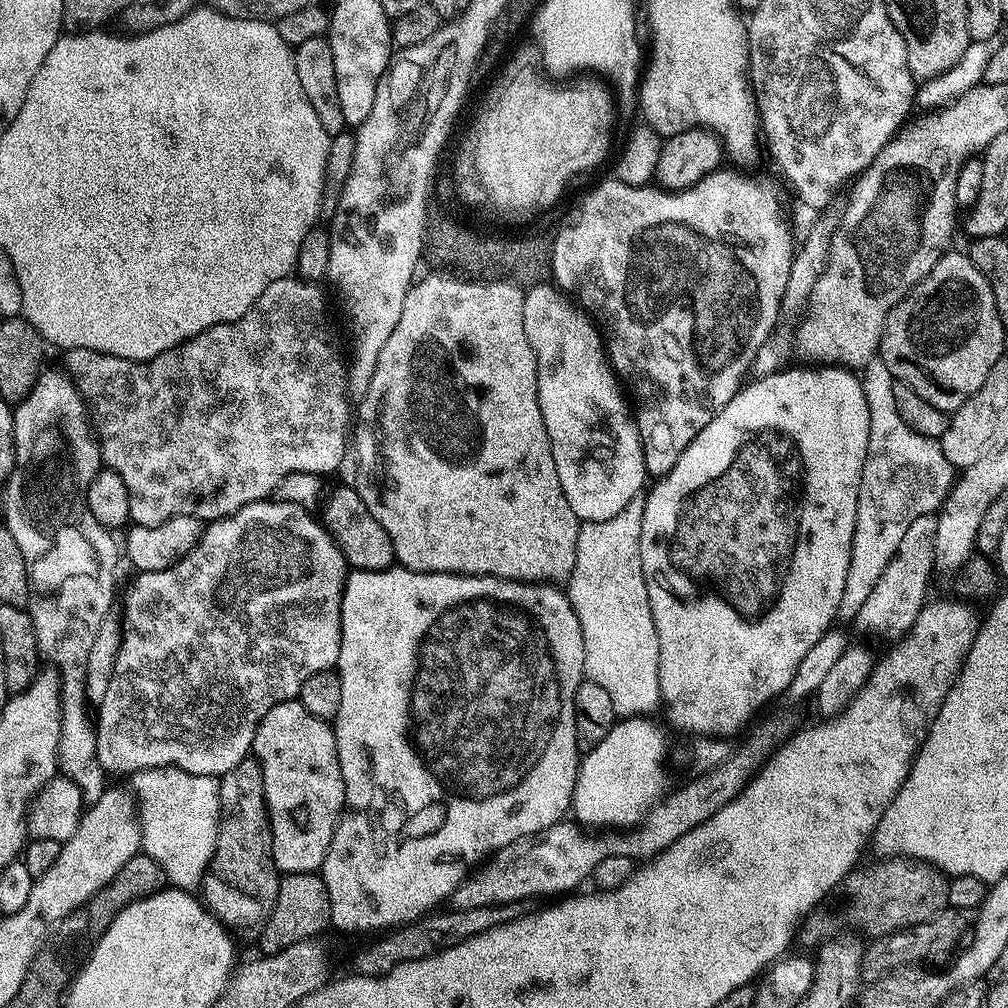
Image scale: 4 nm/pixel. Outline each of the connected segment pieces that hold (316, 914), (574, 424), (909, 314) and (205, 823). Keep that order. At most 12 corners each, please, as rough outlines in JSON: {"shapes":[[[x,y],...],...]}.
{"shapes":[[[316,872],[285,875],[258,941],[265,956],[332,923]],[[524,292],[538,402],[570,510],[641,495],[636,417],[583,308]],[[949,250],[878,357],[951,414],[1005,359],[994,290]],[[137,772],[143,855],[181,890],[216,845],[218,784]]]}

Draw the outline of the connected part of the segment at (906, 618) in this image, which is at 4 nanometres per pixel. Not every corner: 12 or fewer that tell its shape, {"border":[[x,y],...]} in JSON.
{"border":[[935,515],[910,524],[858,610],[862,635],[895,642],[934,576]]}

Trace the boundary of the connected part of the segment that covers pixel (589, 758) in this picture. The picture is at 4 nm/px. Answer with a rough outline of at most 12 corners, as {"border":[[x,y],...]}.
{"border":[[621,719],[580,761],[584,826],[639,825],[665,795],[668,740]]}

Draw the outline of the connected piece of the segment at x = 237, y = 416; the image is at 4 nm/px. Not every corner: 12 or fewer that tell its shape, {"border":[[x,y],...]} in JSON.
{"border":[[319,283],[152,360],[67,353],[133,525],[350,452]]}

